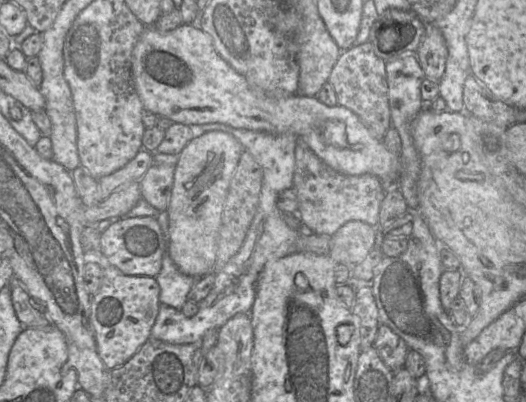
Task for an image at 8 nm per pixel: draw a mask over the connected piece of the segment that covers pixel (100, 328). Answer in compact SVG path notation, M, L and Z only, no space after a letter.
M101 250L84 251L85 262L97 263L103 270L101 288L92 296L90 322L98 354L108 370L126 363L151 337L160 300L155 277L126 275L111 265Z

